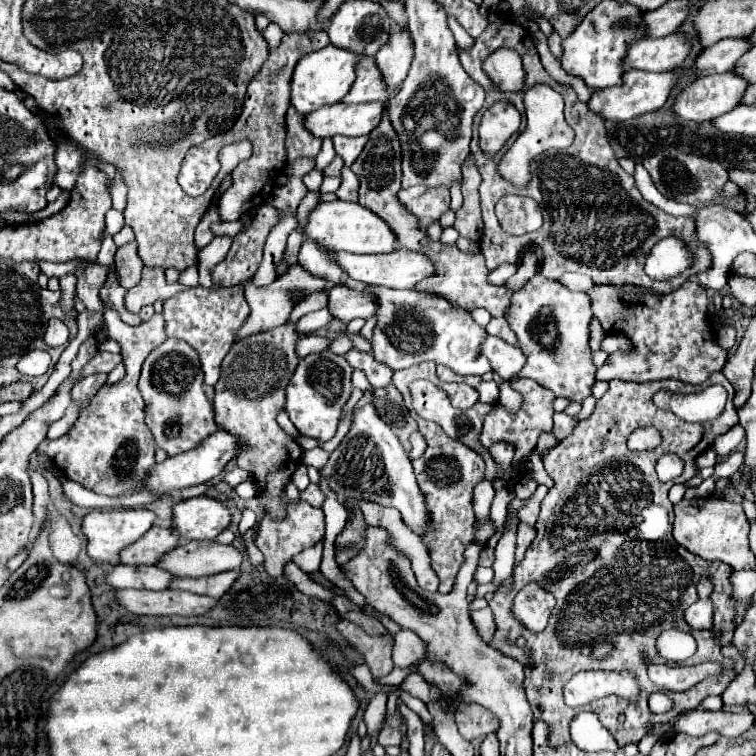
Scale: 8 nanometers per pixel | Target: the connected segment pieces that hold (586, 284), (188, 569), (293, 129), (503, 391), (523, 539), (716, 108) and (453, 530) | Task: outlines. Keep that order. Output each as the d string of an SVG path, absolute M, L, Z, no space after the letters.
M565 273L559 281L571 291L591 291L595 287L595 283L589 277L577 275L577 273Z
M189 541L165 553L165 557L157 561L157 567L169 571L173 577L207 577L221 571L239 569L241 561L243 555L233 545Z
M289 107L285 115L285 129L287 129L287 159L299 159L299 157L316 157L320 152L322 139L317 139L307 133L303 127L301 115L297 115L295 109Z
M501 381L499 383L499 401L505 405L505 407L519 407L521 405L521 395L517 395L517 391L511 391L509 383L507 381Z
M519 523L519 529L517 529L517 561L521 561L523 553L529 549L533 539L535 539L535 529L525 525L525 523Z
M733 73L701 77L677 93L671 111L683 121L711 121L737 107L747 85Z
M411 413L415 421L419 423L419 431L427 441L427 451L413 461L417 485L425 497L425 505L429 511L429 531L421 537L427 545L427 551L431 555L431 567L439 575L439 591L449 593L455 583L455 575L463 563L463 549L469 541L487 541L493 535L491 521L481 525L481 529L475 529L475 513L471 507L471 491L475 483L483 479L483 459L471 451L469 447L461 445L459 441L453 441L445 435L445 431L431 421L421 419L417 413Z

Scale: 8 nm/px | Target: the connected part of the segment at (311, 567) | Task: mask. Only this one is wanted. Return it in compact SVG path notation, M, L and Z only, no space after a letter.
M323 539L317 543L317 547L313 549L305 549L301 553L297 553L297 557L293 557L293 561L305 571L305 573L315 573L319 571L319 563L321 563L321 555L323 555Z

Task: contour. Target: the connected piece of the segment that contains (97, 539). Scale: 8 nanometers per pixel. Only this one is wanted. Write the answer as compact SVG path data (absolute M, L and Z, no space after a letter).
M121 509L121 511L91 511L83 517L81 531L87 537L87 553L97 563L109 563L117 565L119 551L131 543L135 543L139 537L147 533L147 529L153 525L155 513L147 509Z

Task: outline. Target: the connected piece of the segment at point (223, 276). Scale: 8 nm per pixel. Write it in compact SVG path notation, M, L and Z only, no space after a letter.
M261 205L257 209L255 223L251 223L249 229L245 229L233 239L227 257L213 269L213 283L219 287L247 283L261 263L265 239L273 225L279 223L279 219L281 217L277 209L273 209L271 205Z

